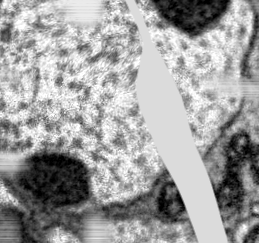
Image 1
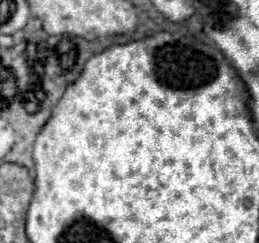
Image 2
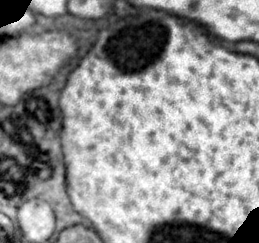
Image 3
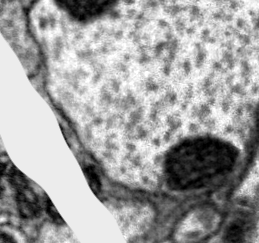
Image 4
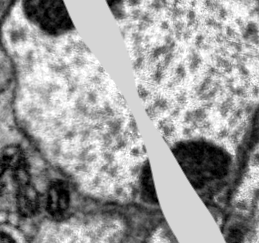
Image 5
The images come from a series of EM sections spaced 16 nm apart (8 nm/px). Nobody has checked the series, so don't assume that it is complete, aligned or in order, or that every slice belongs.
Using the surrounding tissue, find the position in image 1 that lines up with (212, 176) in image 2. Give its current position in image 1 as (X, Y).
(38, 64)

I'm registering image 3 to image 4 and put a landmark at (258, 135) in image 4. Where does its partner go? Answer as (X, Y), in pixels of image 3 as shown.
(195, 26)

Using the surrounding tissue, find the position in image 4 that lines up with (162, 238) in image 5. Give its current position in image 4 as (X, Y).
(194, 223)

